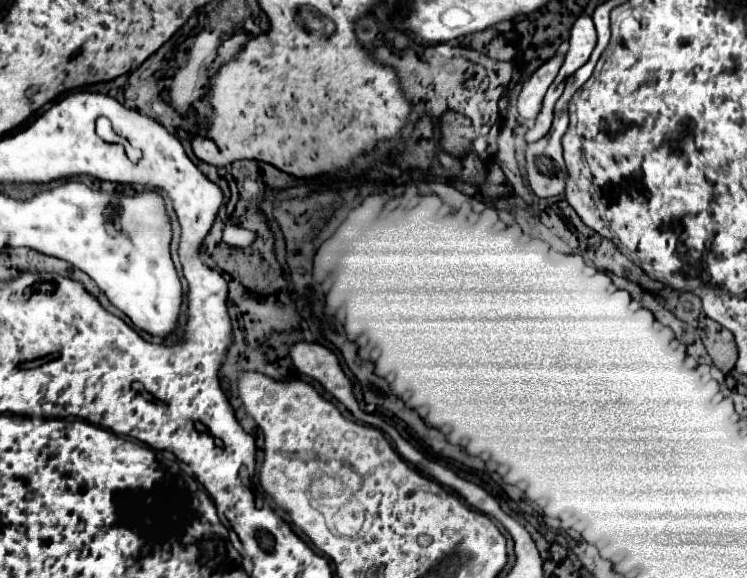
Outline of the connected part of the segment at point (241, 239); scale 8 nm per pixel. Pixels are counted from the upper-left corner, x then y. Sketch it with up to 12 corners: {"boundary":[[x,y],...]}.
{"boundary":[[226,224],[222,240],[230,246],[250,246],[256,232]]}

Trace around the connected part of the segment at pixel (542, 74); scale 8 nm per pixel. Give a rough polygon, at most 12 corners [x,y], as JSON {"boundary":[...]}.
{"boundary":[[562,56],[546,60],[518,94],[518,112],[534,120]]}

